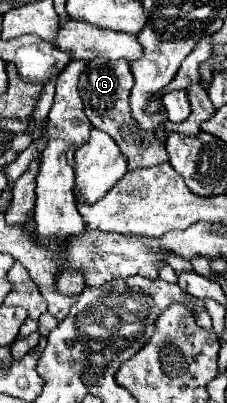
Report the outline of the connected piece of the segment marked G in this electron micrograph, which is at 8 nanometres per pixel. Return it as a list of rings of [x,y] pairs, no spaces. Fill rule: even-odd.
[[[95,58],[87,64],[87,68],[83,70],[81,78],[79,78],[79,94],[81,100],[85,104],[85,114],[89,118],[89,122],[97,128],[107,132],[117,146],[121,148],[121,154],[127,160],[127,168],[129,170],[137,170],[137,168],[149,168],[161,162],[167,162],[167,150],[161,148],[163,144],[153,138],[147,132],[139,132],[137,122],[131,118],[129,114],[129,92],[133,88],[133,74],[129,70],[129,62],[127,60],[101,60]]]

